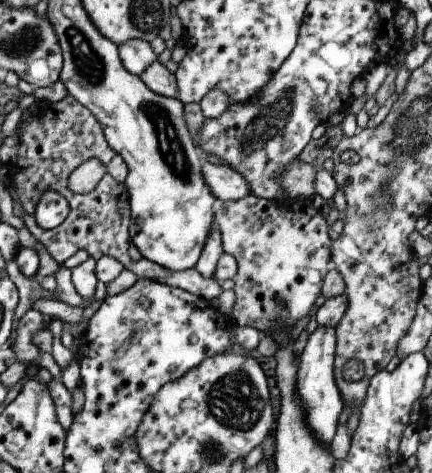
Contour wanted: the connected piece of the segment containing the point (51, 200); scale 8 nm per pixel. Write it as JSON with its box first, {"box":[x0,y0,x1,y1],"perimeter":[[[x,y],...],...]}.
{"box":[34,191,68,230],"perimeter":[[[45,191],[34,205],[34,220],[42,230],[61,225],[68,214],[68,204],[56,191]]]}

